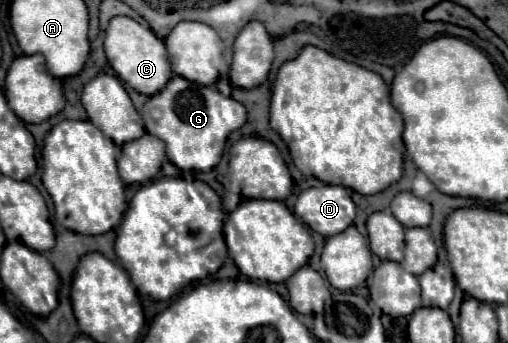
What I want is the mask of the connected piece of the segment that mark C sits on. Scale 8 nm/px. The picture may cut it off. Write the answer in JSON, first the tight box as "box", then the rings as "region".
{"box":[105,16,171,96],"region":[[[115,16],[109,22],[107,36],[105,36],[105,54],[115,70],[115,74],[129,84],[133,90],[153,96],[165,88],[165,84],[171,78],[171,66],[169,66],[169,56],[165,52],[163,40],[159,40],[149,28],[141,26],[133,18],[127,16]]]}

